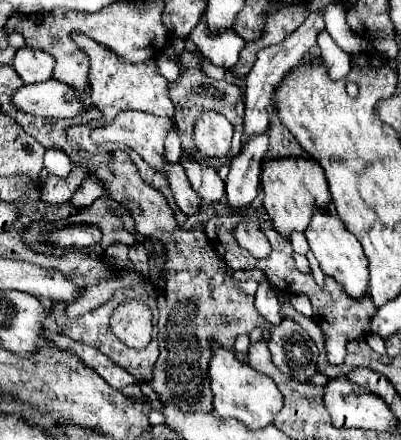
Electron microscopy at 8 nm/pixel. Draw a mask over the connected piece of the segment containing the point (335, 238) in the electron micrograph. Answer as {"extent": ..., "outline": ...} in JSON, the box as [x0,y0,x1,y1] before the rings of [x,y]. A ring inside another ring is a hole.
{"extent":[305,210,369,300],"outline":[[[317,210],[313,214],[307,230],[305,230],[305,238],[311,246],[311,252],[319,260],[321,270],[327,276],[331,276],[335,282],[339,282],[351,298],[361,300],[361,298],[367,296],[367,290],[369,290],[369,260],[365,258],[365,252],[363,252],[359,240],[353,238],[353,234],[343,226],[343,222],[339,222],[335,212]]]}

